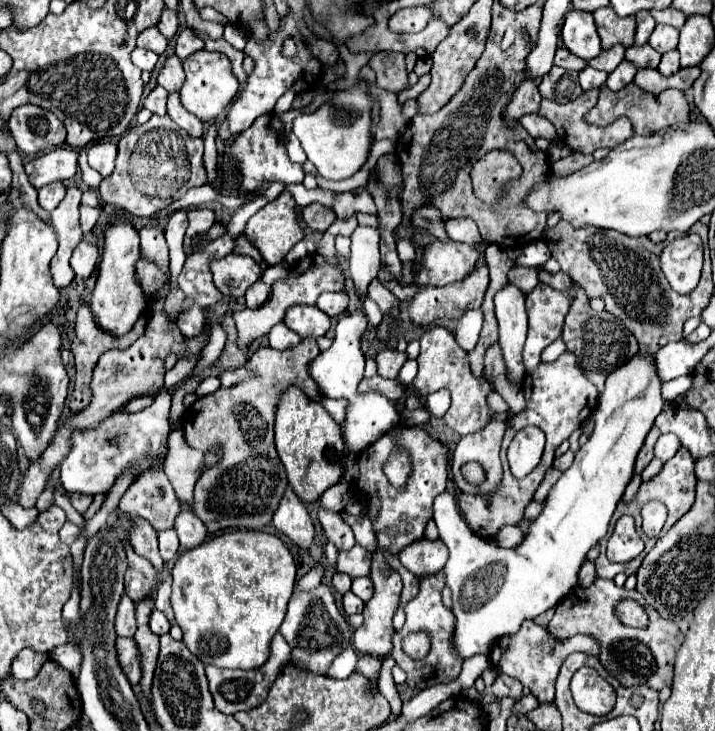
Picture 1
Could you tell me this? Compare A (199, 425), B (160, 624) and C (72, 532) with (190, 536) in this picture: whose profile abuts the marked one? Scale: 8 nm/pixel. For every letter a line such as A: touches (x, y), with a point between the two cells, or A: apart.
A: touches (200, 520)
B: apart
C: apart

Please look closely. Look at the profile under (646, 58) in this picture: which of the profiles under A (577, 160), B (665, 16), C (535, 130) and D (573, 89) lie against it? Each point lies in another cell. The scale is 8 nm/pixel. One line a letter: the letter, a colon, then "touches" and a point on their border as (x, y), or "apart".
A: apart
B: apart
C: apart
D: apart

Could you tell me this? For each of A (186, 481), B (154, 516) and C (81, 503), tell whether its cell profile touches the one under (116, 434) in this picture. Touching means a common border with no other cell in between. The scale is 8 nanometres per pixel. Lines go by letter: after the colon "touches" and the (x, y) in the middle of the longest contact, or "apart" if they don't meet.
A: touches (167, 447)
B: touches (145, 473)
C: touches (82, 493)

